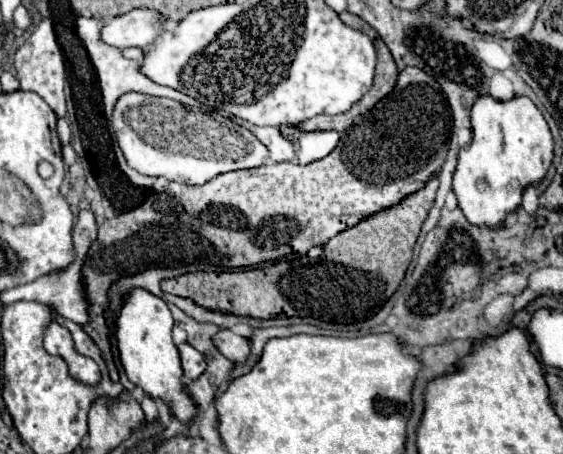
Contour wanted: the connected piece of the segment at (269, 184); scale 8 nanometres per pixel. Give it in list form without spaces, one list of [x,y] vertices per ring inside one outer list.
[[[407,66],[403,72],[399,72],[393,92],[379,100],[373,110],[357,116],[353,126],[343,132],[343,138],[329,156],[307,166],[297,162],[279,162],[251,170],[235,170],[213,178],[205,186],[183,186],[171,182],[161,192],[149,196],[139,208],[105,220],[83,266],[83,282],[91,304],[91,322],[83,326],[83,330],[101,348],[111,380],[119,382],[119,372],[113,362],[105,310],[109,306],[109,286],[121,276],[141,274],[149,268],[183,268],[183,264],[209,264],[213,266],[211,270],[233,272],[289,254],[307,254],[313,246],[325,246],[339,232],[381,210],[397,206],[409,194],[421,190],[435,174],[439,174],[449,150],[451,128],[451,108],[441,86],[423,70]]]

